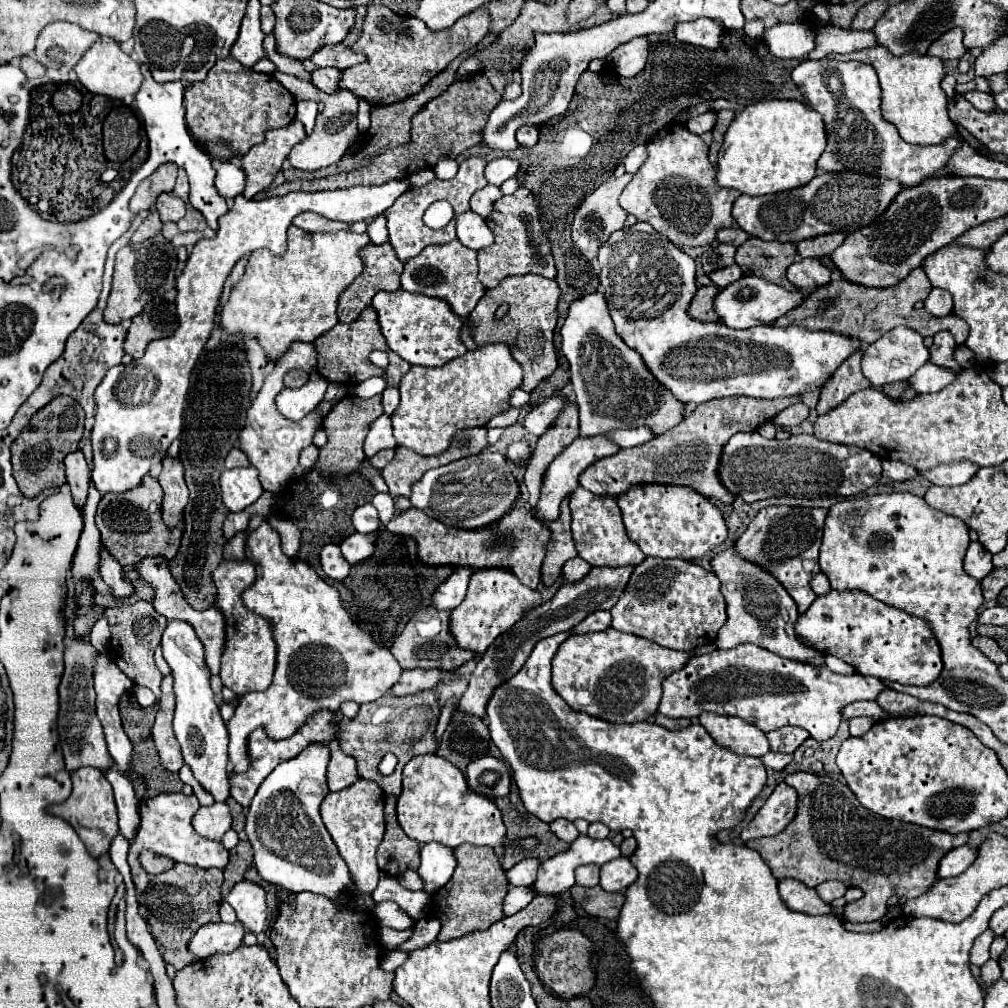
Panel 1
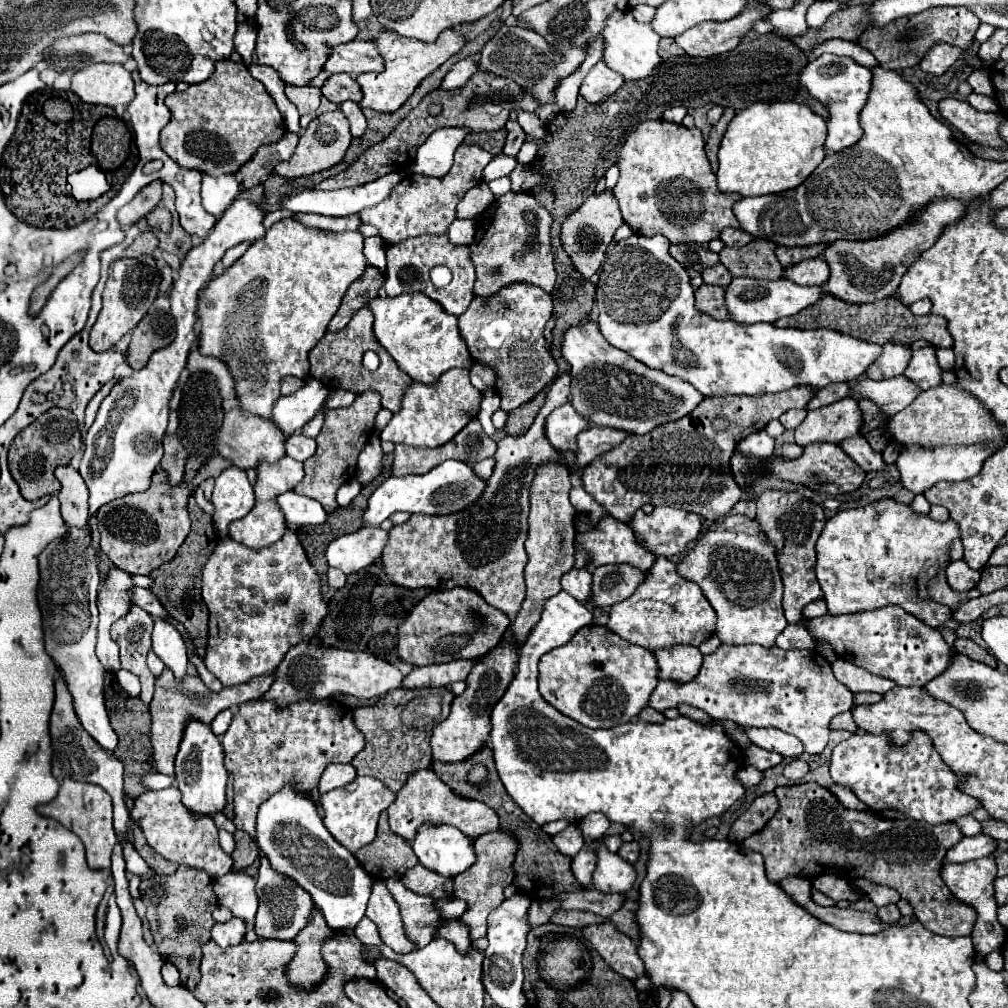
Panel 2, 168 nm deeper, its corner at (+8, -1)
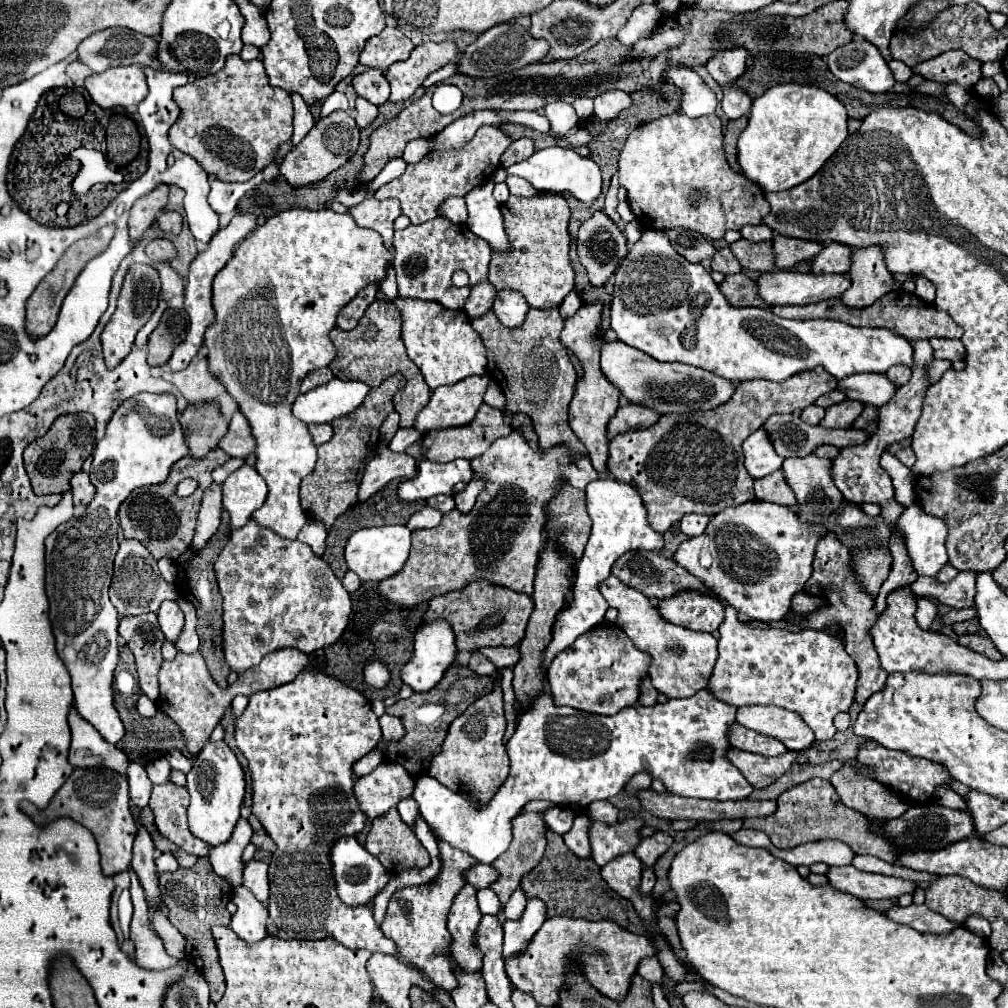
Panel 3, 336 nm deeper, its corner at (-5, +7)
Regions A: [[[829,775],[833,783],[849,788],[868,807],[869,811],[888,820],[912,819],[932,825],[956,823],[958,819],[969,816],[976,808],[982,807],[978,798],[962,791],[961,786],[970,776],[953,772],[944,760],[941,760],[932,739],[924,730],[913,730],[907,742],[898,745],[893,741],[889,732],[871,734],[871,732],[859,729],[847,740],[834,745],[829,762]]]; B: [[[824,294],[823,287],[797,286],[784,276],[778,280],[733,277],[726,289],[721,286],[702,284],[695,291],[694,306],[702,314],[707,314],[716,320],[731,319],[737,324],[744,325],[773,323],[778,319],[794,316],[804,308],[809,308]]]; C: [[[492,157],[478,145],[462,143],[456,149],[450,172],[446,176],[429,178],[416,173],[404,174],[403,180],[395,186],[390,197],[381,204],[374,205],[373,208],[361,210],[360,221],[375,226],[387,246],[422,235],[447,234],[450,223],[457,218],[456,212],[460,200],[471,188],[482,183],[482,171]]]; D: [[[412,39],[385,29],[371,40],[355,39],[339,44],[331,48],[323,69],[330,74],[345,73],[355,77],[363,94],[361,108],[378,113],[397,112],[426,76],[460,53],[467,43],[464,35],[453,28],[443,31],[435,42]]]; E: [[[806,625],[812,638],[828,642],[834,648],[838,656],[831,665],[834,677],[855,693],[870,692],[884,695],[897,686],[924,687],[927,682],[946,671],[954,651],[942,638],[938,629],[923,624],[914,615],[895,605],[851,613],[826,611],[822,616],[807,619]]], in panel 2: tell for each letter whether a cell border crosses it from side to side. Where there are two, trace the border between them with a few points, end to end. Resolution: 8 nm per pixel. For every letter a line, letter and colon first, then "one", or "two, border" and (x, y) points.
A: one
B: two, border (725, 289), (723, 295), (724, 305), (729, 318)
C: one
D: two, border (371, 40), (382, 59), (382, 69), (379, 71), (365, 71), (354, 76)
E: two, border (838, 659), (841, 658), (861, 666), (876, 675), (890, 679), (897, 685)

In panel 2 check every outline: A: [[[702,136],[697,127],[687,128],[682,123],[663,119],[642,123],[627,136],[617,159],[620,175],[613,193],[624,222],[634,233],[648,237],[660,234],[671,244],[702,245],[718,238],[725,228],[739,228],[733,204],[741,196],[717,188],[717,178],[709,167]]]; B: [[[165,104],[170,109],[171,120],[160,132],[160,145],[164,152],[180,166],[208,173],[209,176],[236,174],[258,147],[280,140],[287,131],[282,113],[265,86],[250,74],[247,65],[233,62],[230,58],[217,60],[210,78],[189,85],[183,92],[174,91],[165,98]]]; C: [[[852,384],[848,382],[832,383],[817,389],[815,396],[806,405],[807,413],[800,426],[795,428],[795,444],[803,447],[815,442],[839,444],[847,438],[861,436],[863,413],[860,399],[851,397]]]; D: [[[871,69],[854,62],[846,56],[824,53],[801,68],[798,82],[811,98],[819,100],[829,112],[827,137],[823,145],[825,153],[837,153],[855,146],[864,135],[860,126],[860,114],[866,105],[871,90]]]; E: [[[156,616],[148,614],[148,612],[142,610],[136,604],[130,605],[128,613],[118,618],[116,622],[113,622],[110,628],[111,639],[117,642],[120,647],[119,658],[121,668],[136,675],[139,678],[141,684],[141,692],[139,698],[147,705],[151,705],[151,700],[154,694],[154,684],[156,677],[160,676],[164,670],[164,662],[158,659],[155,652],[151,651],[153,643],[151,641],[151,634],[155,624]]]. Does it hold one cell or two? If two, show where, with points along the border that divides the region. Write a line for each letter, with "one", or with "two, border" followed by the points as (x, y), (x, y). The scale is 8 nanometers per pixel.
A: one
B: one
C: two, border (850, 395), (822, 407), (807, 410)
D: one
E: two, border (150, 650), (146, 654), (146, 664), (149, 671), (155, 677)

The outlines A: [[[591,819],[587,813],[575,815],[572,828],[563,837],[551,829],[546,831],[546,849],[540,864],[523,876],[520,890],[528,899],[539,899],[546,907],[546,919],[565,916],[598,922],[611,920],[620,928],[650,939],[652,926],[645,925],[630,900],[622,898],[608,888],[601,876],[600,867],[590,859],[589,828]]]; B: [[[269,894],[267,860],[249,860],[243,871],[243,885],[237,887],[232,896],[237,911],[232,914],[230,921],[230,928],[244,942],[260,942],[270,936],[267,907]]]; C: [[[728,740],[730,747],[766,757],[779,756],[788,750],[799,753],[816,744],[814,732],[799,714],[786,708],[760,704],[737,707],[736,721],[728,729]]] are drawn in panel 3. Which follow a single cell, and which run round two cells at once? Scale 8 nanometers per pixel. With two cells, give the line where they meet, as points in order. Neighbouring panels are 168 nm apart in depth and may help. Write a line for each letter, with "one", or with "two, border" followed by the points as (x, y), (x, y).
A: two, border (563, 837), (564, 843), (576, 855), (589, 859)
B: two, border (242, 886), (244, 885), (266, 906)
C: two, border (735, 721), (766, 735), (776, 737), (788, 749)

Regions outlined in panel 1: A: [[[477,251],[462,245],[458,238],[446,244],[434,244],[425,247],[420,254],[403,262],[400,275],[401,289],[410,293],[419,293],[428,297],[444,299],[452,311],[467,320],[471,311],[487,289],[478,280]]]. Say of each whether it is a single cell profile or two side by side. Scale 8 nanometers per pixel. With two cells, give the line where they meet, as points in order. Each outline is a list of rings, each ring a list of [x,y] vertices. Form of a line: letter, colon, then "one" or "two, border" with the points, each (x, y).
A: one

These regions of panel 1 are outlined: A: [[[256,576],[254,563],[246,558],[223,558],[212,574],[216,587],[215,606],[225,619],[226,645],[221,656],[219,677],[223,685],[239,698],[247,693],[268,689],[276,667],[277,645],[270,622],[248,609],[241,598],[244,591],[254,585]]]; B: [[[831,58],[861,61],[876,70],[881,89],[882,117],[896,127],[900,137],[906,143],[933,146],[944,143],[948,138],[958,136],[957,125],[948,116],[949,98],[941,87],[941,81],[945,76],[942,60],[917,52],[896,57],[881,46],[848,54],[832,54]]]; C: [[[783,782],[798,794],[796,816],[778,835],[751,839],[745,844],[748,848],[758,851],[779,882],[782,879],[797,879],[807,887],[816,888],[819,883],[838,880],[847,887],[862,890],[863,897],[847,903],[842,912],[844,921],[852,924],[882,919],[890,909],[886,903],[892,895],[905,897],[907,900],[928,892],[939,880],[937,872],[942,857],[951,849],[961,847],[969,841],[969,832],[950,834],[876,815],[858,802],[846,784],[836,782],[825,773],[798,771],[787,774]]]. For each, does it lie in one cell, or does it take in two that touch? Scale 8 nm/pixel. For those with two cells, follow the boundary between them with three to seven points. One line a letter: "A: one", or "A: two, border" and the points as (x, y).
A: one
B: one
C: one

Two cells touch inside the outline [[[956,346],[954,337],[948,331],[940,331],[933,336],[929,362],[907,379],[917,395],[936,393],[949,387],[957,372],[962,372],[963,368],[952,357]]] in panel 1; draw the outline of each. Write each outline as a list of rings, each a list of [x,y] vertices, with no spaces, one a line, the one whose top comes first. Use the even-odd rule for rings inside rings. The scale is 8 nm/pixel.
[[[948,331],[936,333],[929,348],[929,363],[950,371],[962,372],[963,368],[952,357],[956,346],[954,337]]]
[[[926,362],[922,368],[907,379],[908,385],[918,393],[917,395],[936,393],[954,382],[957,372],[937,367]]]

